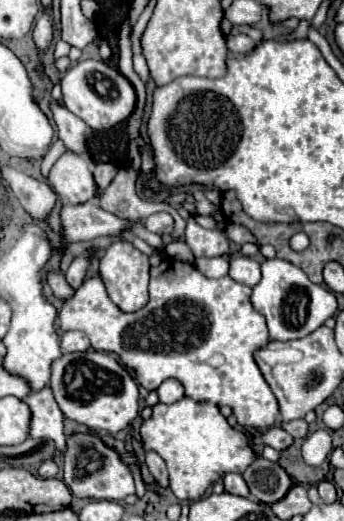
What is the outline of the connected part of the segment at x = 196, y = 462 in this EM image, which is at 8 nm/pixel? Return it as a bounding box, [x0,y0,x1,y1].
[140,397,258,501]

